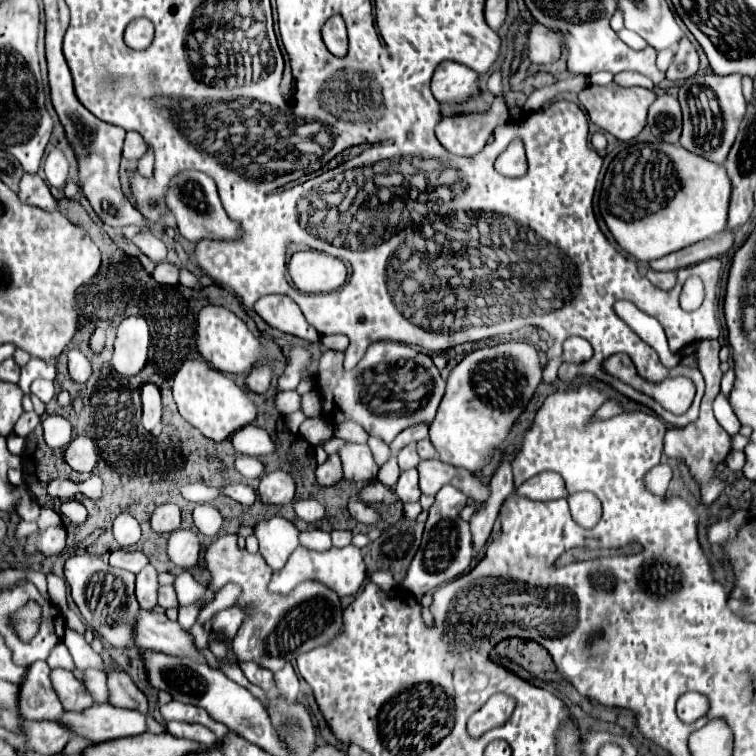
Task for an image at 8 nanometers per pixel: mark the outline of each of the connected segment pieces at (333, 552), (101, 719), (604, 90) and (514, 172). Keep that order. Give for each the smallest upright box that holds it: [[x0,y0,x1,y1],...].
[[269,546,365,596],[59,704,147,744],[579,82,655,140],[495,140,527,176]]

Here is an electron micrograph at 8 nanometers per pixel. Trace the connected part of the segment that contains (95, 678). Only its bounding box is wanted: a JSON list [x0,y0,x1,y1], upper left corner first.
[83,668,107,702]

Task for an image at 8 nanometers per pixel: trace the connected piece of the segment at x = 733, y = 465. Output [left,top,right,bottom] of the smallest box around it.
[725,450,745,472]

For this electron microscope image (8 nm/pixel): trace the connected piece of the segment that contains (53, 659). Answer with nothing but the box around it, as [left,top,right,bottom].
[46,642,75,670]

